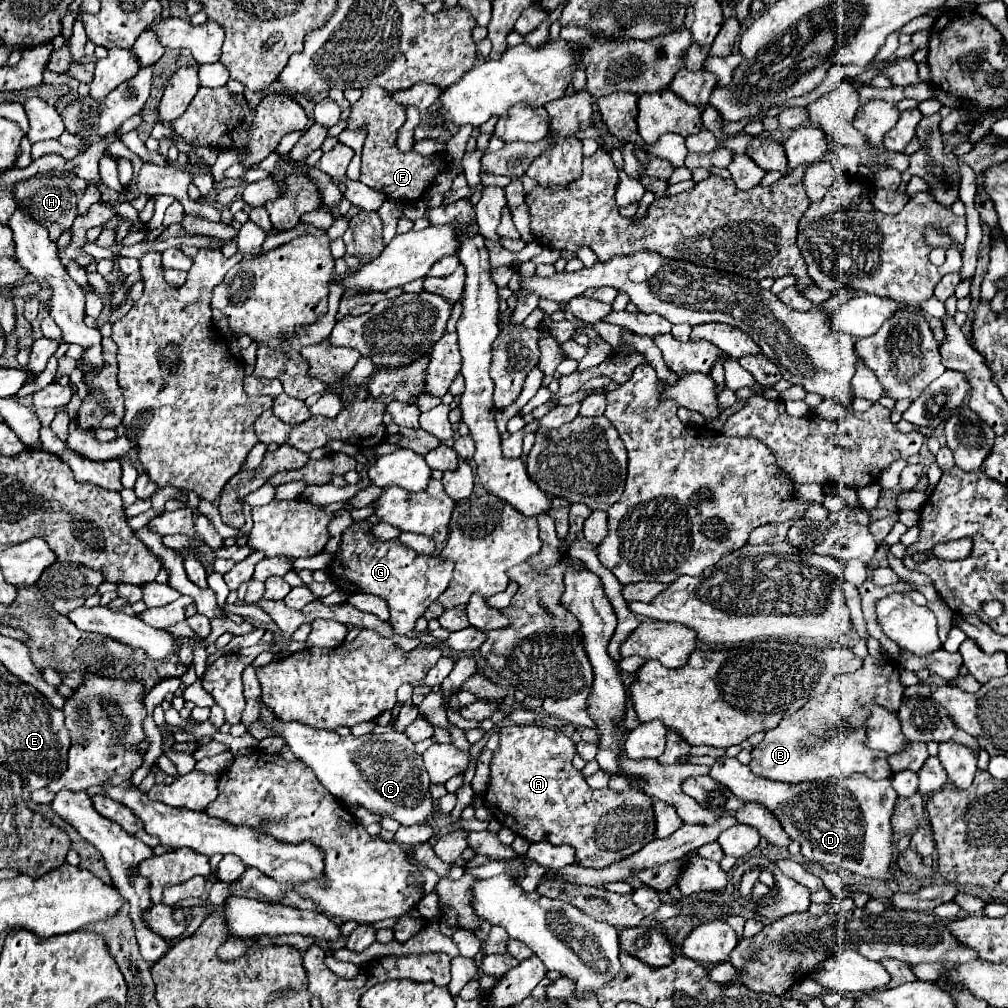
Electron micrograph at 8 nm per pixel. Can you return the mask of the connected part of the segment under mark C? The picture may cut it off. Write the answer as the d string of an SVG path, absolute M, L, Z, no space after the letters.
M261 708L263 720L277 730L277 736L281 736L287 746L293 750L293 754L305 762L309 768L313 768L317 780L341 802L347 804L361 804L373 814L389 816L397 820L401 826L417 826L417 824L429 824L437 816L437 802L431 798L429 792L429 776L427 770L423 768L421 756L415 752L415 744L403 734L403 732L385 732L385 734L365 734L361 738L353 736L339 736L337 732L331 730L315 730L305 724L279 724L279 720L271 720L267 716L267 708Z

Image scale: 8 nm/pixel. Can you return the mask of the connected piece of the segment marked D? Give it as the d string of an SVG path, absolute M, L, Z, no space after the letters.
M721 756L711 766L709 776L731 788L731 792L741 798L743 802L759 802L765 808L769 808L775 818L781 822L785 832L791 840L797 840L801 844L801 854L809 858L811 862L817 862L821 866L837 864L853 874L873 878L879 882L891 880L891 858L893 858L893 828L891 828L891 816L897 802L897 794L891 788L889 780L867 780L865 776L851 776L843 782L839 780L825 780L825 782L803 782L803 784L787 784L787 782L773 782L763 780L749 772L749 766L741 764L737 758Z

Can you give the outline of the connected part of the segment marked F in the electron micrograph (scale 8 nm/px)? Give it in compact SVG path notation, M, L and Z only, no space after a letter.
M367 86L363 90L363 96L359 102L353 104L351 116L349 116L349 128L367 128L367 140L363 146L361 156L361 176L359 182L367 184L373 190L379 190L385 194L391 202L415 202L423 198L427 188L433 184L435 176L445 170L443 158L439 154L419 158L413 150L411 152L399 152L397 148L397 132L405 124L405 108L397 104L393 98L389 98L387 90L379 86Z

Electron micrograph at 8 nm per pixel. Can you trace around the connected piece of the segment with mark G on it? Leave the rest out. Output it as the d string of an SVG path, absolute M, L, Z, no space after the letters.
M361 520L353 522L343 532L335 558L329 564L329 578L343 592L365 592L383 598L391 612L391 626L397 634L407 634L447 588L451 582L453 566L455 564L451 560L419 554L399 544L399 540L375 540L371 534L371 524L367 520Z

